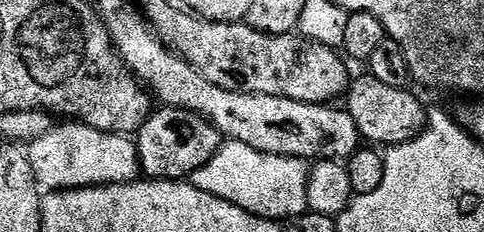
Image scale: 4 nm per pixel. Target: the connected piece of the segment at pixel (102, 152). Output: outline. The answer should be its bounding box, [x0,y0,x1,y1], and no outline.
[27,121,141,191]

